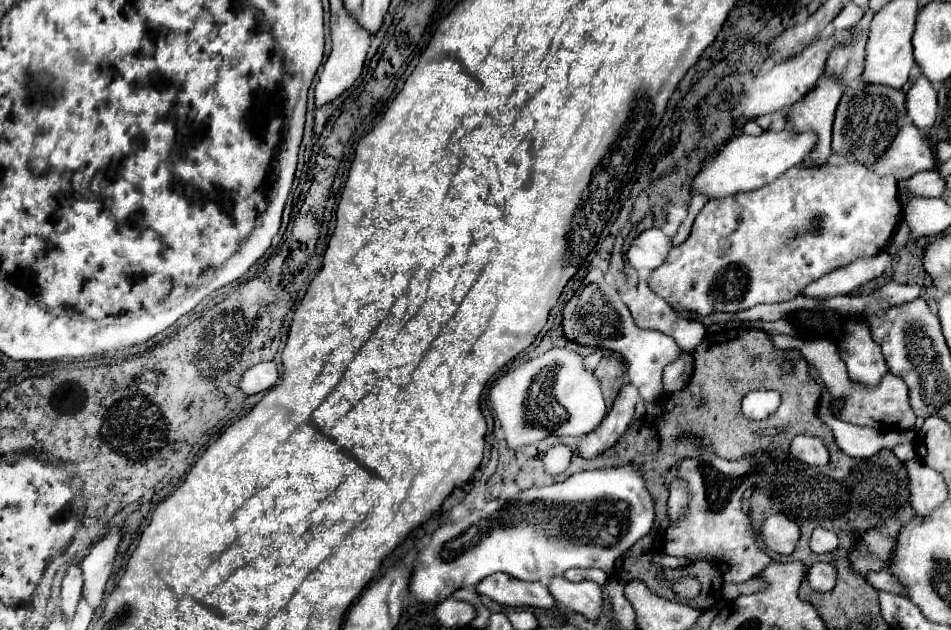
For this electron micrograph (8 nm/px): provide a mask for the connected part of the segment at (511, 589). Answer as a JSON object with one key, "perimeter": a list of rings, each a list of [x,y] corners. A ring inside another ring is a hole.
{"perimeter":[[[492,574],[484,578],[484,582],[476,586],[476,592],[502,606],[540,606],[546,610],[558,608],[546,586],[542,586],[540,582],[516,580],[508,574]],[[508,600],[514,604],[508,604]]]}

